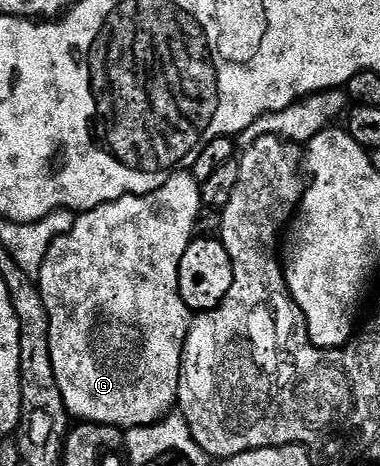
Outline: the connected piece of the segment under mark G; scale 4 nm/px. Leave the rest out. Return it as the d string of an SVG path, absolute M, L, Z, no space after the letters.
M179 170L167 177L167 181L157 190L144 196L123 196L108 204L91 208L88 212L76 215L75 225L61 238L49 246L49 254L45 254L45 262L41 262L41 270L37 277L39 293L45 302L45 310L49 314L49 358L52 359L53 374L61 392L61 398L68 413L76 421L89 424L108 424L114 428L140 428L162 420L176 407L179 399L179 379L181 378L181 362L183 347L191 329L193 313L185 306L179 293L179 267L185 250L196 235L195 223L199 220L199 212L203 208L203 199L199 193L201 184L190 171Z

